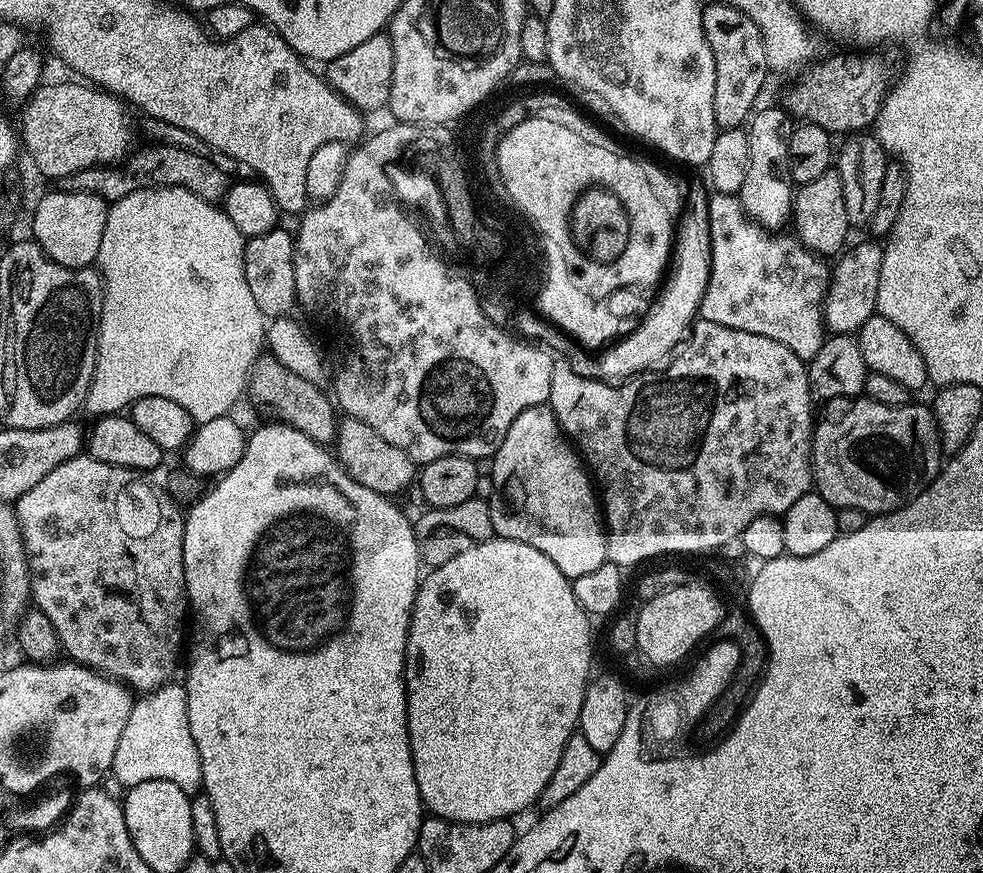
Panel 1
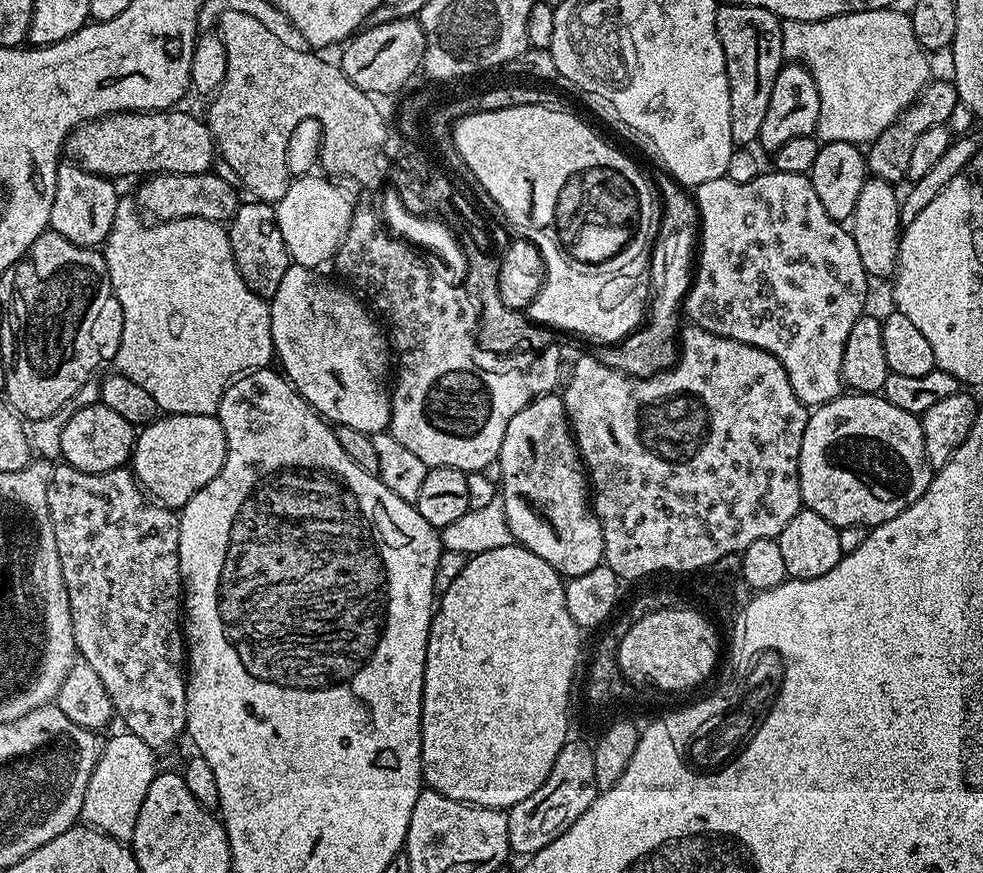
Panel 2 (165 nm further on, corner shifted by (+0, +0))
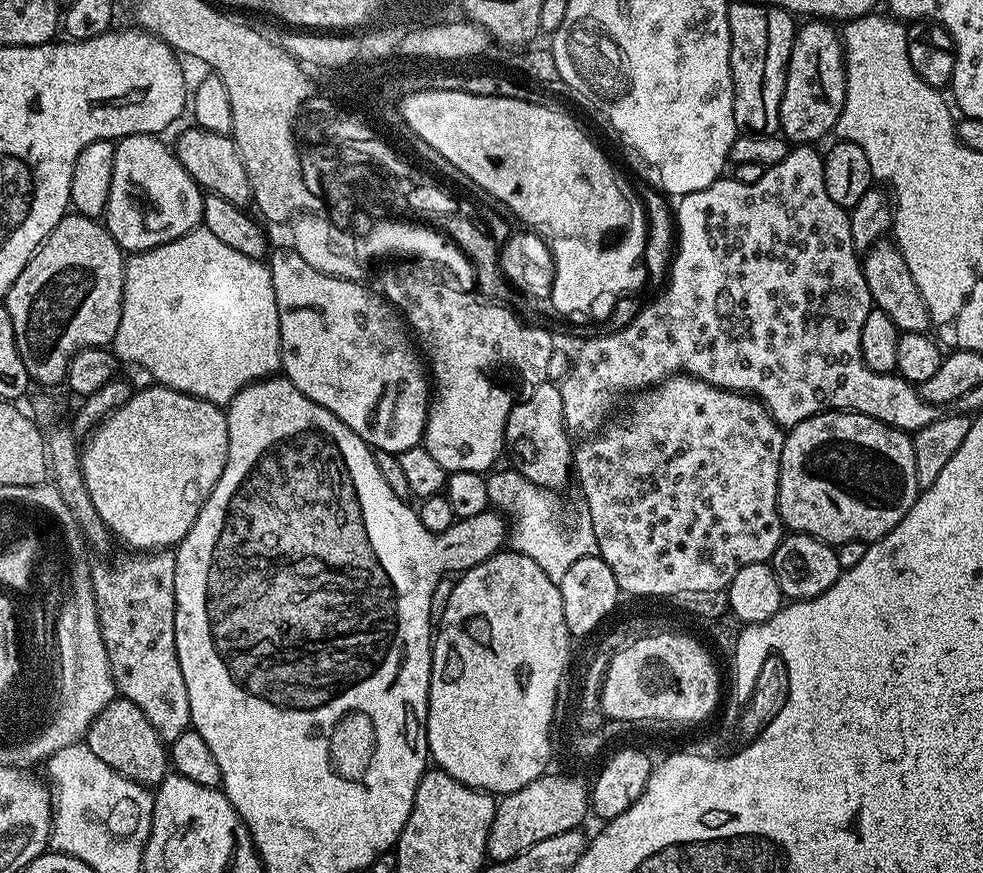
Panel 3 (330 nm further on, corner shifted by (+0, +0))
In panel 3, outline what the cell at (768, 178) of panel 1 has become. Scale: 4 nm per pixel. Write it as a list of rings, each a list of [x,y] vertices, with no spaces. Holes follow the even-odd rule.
[[[823,18],[809,19],[797,27],[788,59],[786,86],[782,90],[782,106],[780,107],[780,132],[784,139],[793,145],[808,146],[816,142],[812,140],[820,140],[827,132],[831,133],[843,112],[843,104],[848,99],[850,77],[845,72],[846,57],[842,36],[836,28],[835,23]]]

